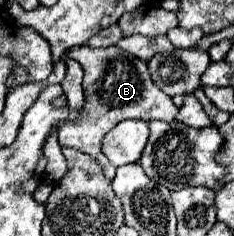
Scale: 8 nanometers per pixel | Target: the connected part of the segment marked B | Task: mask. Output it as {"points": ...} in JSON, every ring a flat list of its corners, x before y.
{"points":[[77,46,71,50,71,58,77,60,85,70,83,88,87,92,87,100,85,100,87,116,83,116,83,120,77,120,75,124,63,124,63,128,59,128,59,144,95,156,99,160,99,164,103,164,105,176,109,180,113,180,117,168,107,162,107,156,101,150,101,140,105,138,105,134,127,118,145,120,145,122,149,122,149,120,173,122,175,116,179,114,179,108,151,80,147,62,127,56,127,52,119,50,117,46,111,46,111,48]]}

